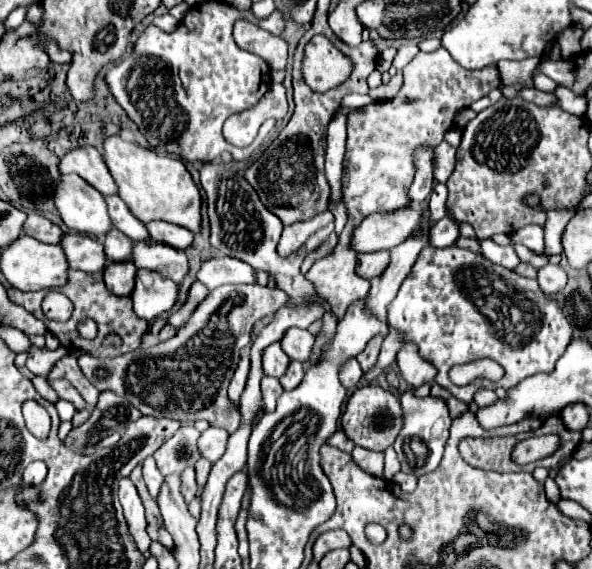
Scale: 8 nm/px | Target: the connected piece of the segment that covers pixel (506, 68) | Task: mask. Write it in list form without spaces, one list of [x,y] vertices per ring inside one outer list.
[[[526,58],[524,62],[510,62],[510,60],[498,62],[498,70],[500,70],[502,84],[504,84],[504,86],[514,84],[514,82],[532,84],[530,74],[532,74],[532,70],[534,70],[538,64],[540,64],[538,58]]]

